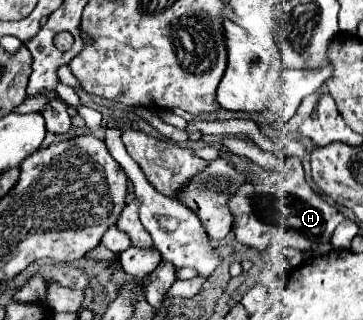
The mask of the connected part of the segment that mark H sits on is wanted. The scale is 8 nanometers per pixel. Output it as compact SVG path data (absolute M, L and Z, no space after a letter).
M228 154L228 158L246 178L238 192L228 200L228 210L234 218L234 236L240 244L256 250L266 250L272 244L294 246L298 250L314 248L316 254L332 250L330 236L344 216L306 184L302 164L296 156L284 156L286 166L278 170L262 170L262 166L256 166L252 160L238 154Z

